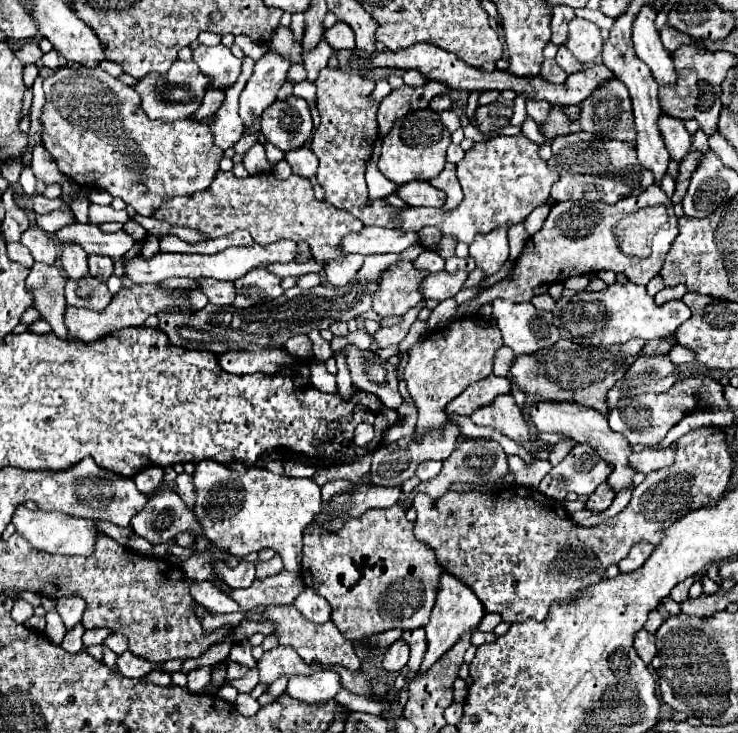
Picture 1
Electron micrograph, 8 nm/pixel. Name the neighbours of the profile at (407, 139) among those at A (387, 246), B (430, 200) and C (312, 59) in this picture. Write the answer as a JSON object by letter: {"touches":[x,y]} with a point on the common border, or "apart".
{"A":"apart","B":{"touches":[414,180]},"C":"apart"}

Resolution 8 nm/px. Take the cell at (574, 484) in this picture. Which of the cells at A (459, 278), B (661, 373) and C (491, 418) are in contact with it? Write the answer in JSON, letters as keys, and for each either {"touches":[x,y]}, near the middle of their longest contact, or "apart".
{"A":"apart","B":"apart","C":"apart"}

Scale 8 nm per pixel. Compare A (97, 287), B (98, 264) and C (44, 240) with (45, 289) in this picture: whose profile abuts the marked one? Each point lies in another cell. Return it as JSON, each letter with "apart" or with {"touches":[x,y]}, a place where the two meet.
{"A":{"touches":[64,293]},"B":"apart","C":{"touches":[46,263]}}

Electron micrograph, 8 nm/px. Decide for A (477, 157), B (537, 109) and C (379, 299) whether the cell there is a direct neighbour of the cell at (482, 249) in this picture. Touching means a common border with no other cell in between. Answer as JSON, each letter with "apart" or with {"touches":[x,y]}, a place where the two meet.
{"A":{"touches":[488,232]},"B":"apart","C":"apart"}

